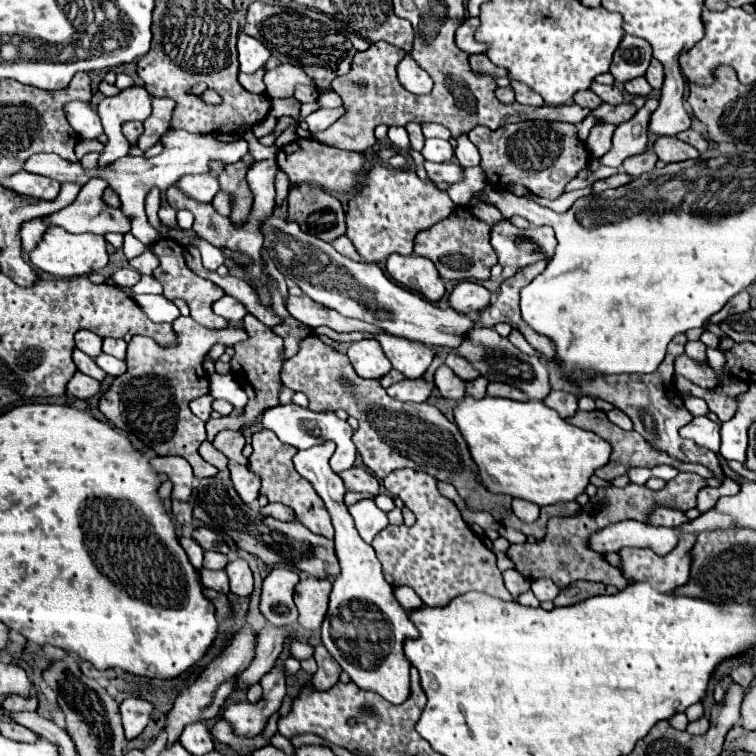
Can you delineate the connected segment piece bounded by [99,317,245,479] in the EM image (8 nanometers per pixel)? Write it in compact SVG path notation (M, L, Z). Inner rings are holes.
M179 317L173 323L173 331L177 335L177 343L169 345L169 347L163 347L163 345L155 343L151 337L143 337L143 335L135 335L129 341L127 359L125 359L127 371L123 375L115 377L111 387L101 395L99 409L109 419L109 423L113 423L119 429L129 429L145 445L155 449L157 455L179 455L179 457L187 459L189 465L193 467L195 477L205 479L205 477L213 477L217 473L217 469L213 465L209 465L207 461L203 461L203 457L199 455L199 445L205 441L205 423L191 413L189 401L209 393L209 375L205 375L205 369L203 369L203 359L209 353L209 349L215 343L225 343L225 345L233 347L235 343L245 341L245 331L235 329L235 327L227 327L227 329L219 329L219 331L207 329L207 327L199 325L197 321L193 321L191 317Z

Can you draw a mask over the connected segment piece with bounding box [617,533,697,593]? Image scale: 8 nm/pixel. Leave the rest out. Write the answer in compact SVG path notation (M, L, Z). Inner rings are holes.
M681 533L677 547L669 555L655 555L651 549L621 549L617 555L621 557L619 571L627 581L647 581L651 587L655 587L661 593L673 593L677 587L687 585L689 581L689 567L691 567L691 549L697 541L695 533Z

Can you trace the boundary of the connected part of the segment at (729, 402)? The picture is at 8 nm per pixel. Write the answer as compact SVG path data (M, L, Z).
M675 375L675 387L681 393L689 393L693 397L705 399L709 409L719 417L719 421L729 421L737 413L737 395L747 391L745 381L733 381L729 385L719 385L715 391L707 391L707 389L701 389L701 387L689 383L681 375Z

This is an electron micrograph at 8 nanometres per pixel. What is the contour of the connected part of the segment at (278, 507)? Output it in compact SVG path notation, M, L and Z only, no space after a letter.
M269 503L267 507L261 507L259 511L261 511L263 515L275 517L275 519L279 519L279 521L295 521L293 511L289 511L289 507L285 507L285 505L281 505L281 503Z

